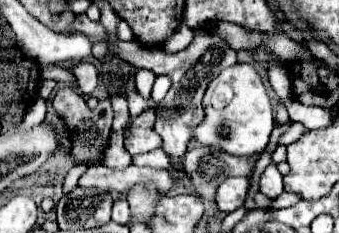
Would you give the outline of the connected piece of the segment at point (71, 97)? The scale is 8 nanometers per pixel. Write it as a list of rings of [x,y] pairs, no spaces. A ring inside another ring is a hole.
[[[71,86],[61,88],[53,100],[53,108],[59,112],[59,116],[65,120],[67,128],[71,130],[73,138],[73,160],[75,162],[85,162],[85,160],[99,160],[111,132],[111,122],[113,122],[113,110],[111,110],[111,100],[105,98],[97,104],[97,108],[89,108],[83,100],[83,96],[77,90],[71,90]]]

